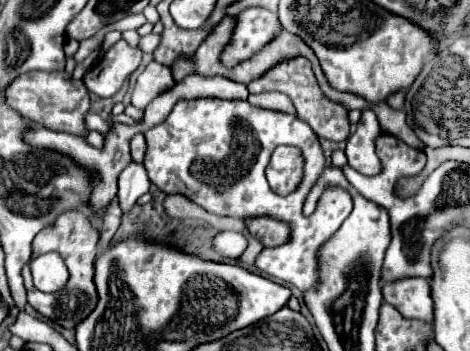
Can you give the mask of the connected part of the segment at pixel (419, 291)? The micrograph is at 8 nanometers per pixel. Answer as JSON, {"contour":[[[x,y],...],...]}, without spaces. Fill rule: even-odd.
{"contour":[[[401,279],[383,287],[383,299],[403,317],[433,323],[433,299],[427,279]]]}

